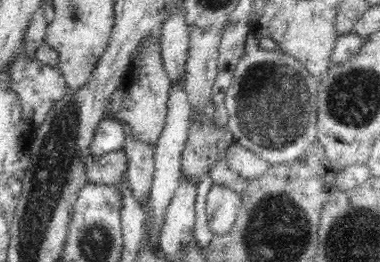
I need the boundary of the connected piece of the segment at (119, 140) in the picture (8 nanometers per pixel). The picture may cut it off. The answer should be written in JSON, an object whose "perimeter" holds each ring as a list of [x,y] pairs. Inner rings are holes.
{"perimeter":[[[109,115],[96,129],[94,139],[90,145],[90,154],[94,157],[102,157],[107,153],[124,148],[126,139],[126,126]]]}

